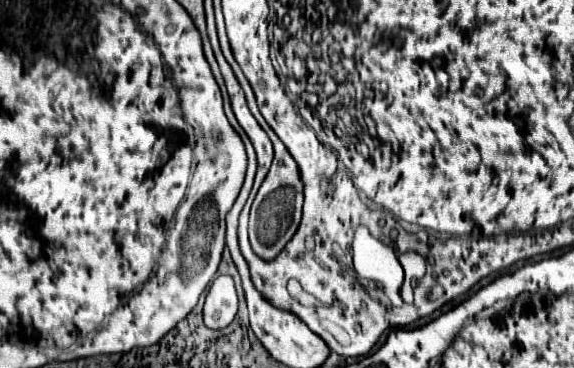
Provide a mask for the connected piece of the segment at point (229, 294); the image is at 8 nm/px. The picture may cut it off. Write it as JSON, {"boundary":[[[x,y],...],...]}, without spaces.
{"boundary":[[[219,276],[213,280],[203,306],[205,326],[211,330],[225,328],[233,322],[237,314],[237,292],[233,278]]]}

